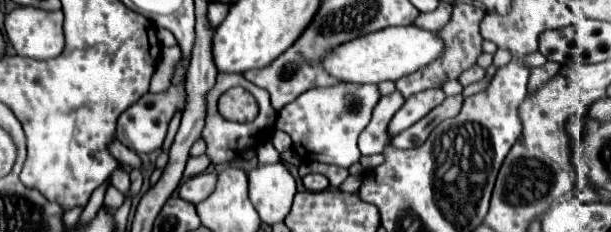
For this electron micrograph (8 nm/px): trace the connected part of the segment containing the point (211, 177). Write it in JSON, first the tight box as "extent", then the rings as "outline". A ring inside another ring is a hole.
{"extent":[177,172,217,204],"outline":[[[203,172],[203,174],[197,174],[189,180],[185,180],[179,190],[177,190],[177,196],[191,202],[191,204],[199,204],[201,200],[205,200],[213,188],[215,188],[215,182],[217,182],[217,176],[213,172]]]}

